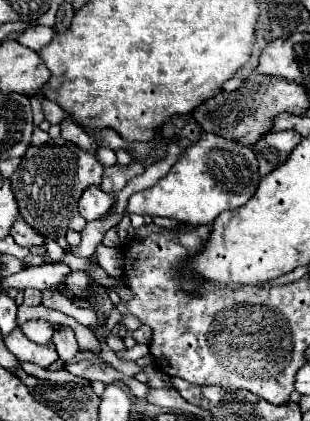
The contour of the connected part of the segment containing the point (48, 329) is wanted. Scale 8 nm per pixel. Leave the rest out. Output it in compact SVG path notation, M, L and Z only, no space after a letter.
M27 321L21 325L21 331L37 345L49 345L53 339L53 325L47 321Z

